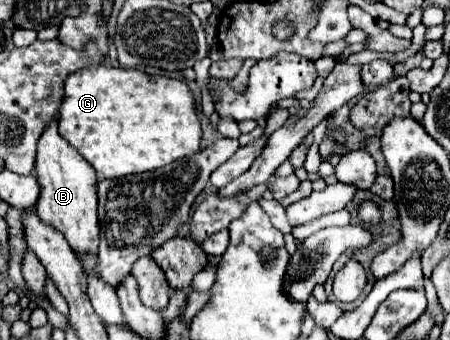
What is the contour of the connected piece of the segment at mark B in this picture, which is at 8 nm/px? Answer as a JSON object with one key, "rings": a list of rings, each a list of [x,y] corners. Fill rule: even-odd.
{"rings":[[[57,119],[47,125],[37,143],[37,163],[35,171],[41,183],[41,195],[37,201],[37,215],[47,225],[61,231],[79,257],[97,255],[99,247],[99,219],[97,219],[97,175],[87,161],[67,145],[67,141],[57,133]]]}

